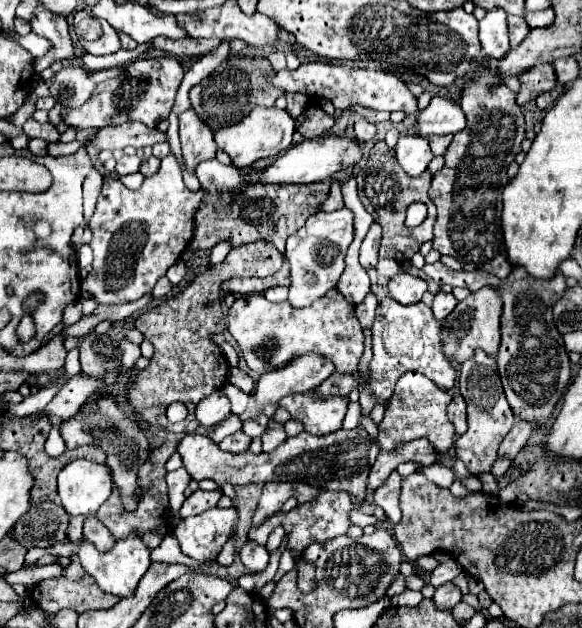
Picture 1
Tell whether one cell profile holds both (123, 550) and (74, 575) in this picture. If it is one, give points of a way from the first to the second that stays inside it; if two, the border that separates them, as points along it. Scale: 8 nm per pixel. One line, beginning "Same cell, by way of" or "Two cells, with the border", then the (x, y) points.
Two cells, with the border (85, 570), (91, 576), (93, 576), (95, 582), (97, 582), (101, 590), (104, 590), (109, 594), (114, 594), (115, 596), (121, 597), (122, 599)

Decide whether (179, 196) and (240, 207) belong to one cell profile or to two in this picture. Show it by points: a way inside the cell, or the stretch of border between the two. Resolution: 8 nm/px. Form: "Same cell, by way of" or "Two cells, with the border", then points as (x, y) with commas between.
Two cells, with the border (190, 247), (196, 228), (196, 215), (202, 206), (204, 197), (207, 195)

